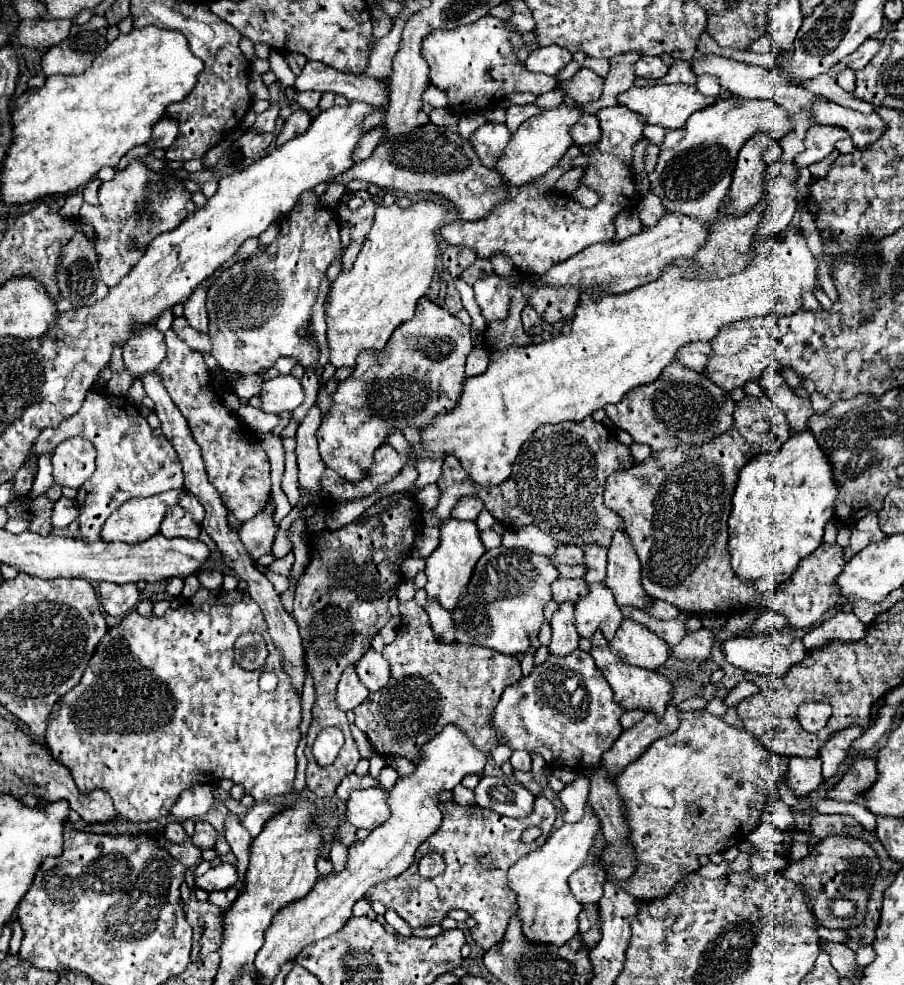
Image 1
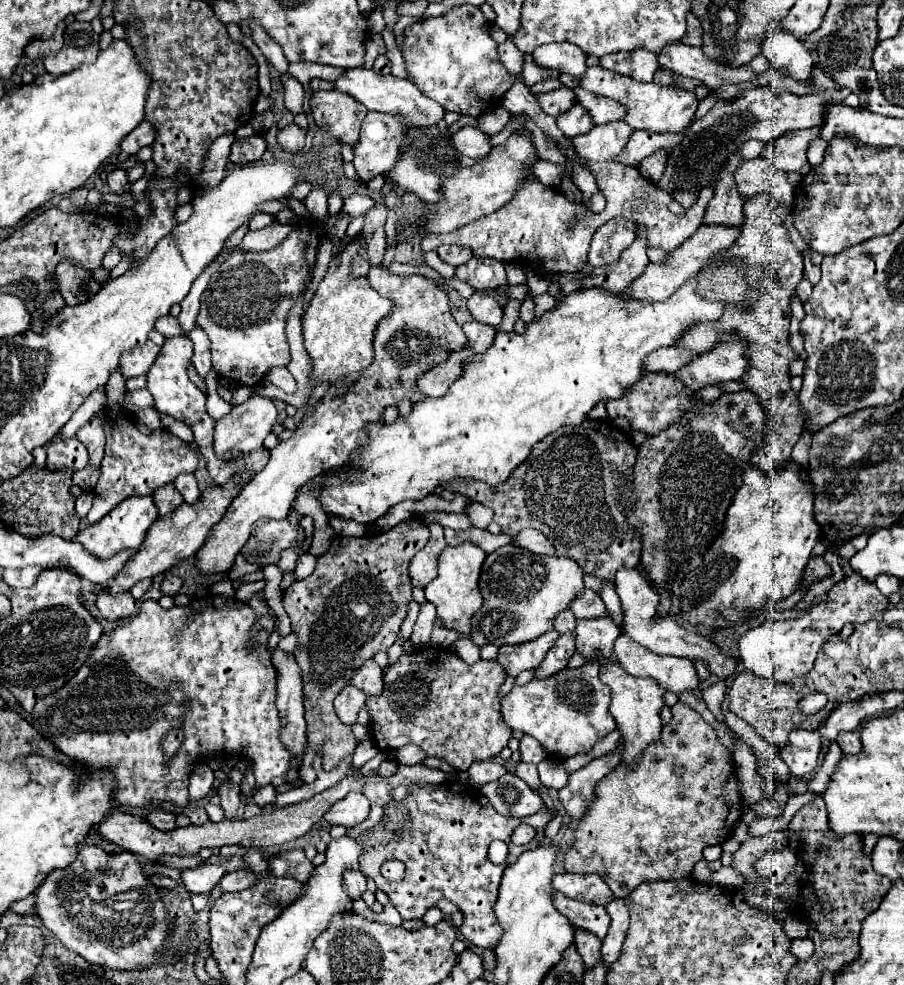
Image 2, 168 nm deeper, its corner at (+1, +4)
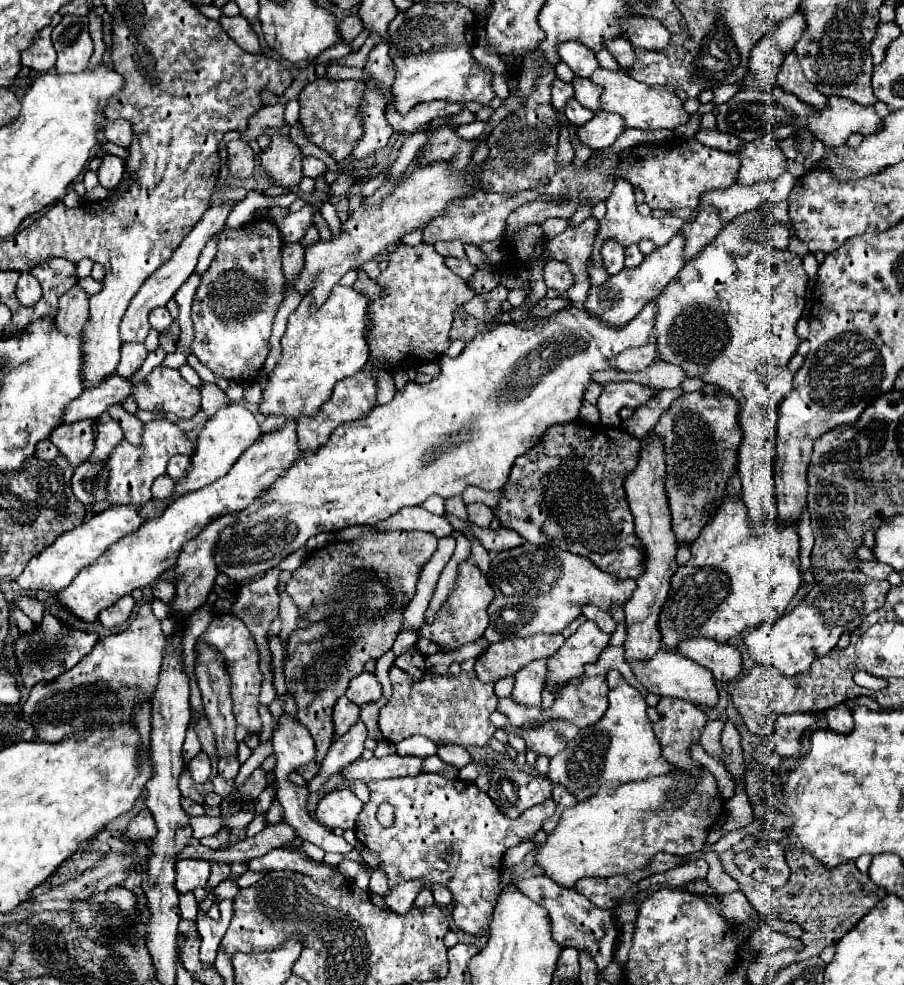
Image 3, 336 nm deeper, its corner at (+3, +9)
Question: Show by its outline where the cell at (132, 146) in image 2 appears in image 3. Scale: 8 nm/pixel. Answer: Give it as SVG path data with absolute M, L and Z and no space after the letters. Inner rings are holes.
M119 118L119 120L115 120L115 122L111 122L111 124L107 126L105 136L107 136L113 144L123 146L123 148L129 148L129 146L131 146L131 138L133 138L133 126L131 126L131 122Z

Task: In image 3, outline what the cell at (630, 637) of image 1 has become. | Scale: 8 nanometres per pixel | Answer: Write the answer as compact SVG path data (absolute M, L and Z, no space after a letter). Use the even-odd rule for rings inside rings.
M661 648L657 652L657 656L651 656L649 660L633 660L631 670L633 670L635 678L641 682L641 686L645 686L649 692L653 692L657 696L683 698L683 700L691 700L693 704L699 704L699 706L715 706L717 704L719 694L715 688L713 674L707 668L699 666L697 662L689 660L687 656L681 656L679 652Z

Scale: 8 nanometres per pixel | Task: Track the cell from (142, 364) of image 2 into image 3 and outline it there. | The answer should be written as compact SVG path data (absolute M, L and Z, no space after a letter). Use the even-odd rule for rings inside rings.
M127 342L121 346L121 362L117 366L117 374L129 378L147 358L147 348L143 342Z

